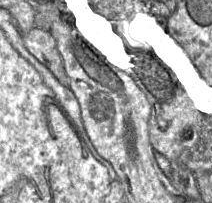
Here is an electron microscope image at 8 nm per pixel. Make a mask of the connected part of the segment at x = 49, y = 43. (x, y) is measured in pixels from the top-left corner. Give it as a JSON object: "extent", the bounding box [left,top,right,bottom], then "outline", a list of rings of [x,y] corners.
{"extent":[23,27,69,84],"outline":[[[33,27],[23,32],[24,41],[27,46],[45,62],[48,69],[63,84],[69,84],[63,59],[52,34],[41,28]]]}

